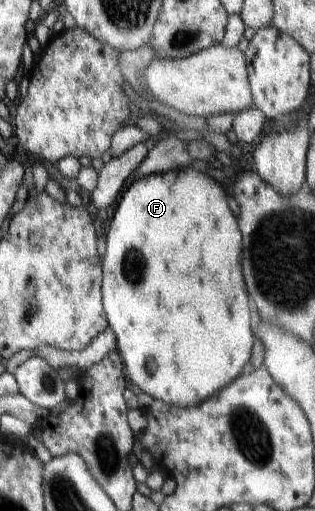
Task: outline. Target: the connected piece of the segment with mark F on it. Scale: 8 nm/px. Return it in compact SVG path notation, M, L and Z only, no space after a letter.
M193 168L170 170L164 174L150 174L144 178L137 178L128 190L125 190L116 209L113 219L109 222L109 231L106 234L106 252L102 256L101 273L103 278L102 296L103 306L110 328L112 328L118 353L122 357L128 378L146 394L152 398L168 404L186 407L213 396L217 389L228 386L242 375L244 366L250 362L250 352L254 346L254 337L250 329L250 302L246 294L246 286L242 280L240 270L240 232L234 220L234 214L228 208L226 194L223 186L218 182L216 175L204 174Z

